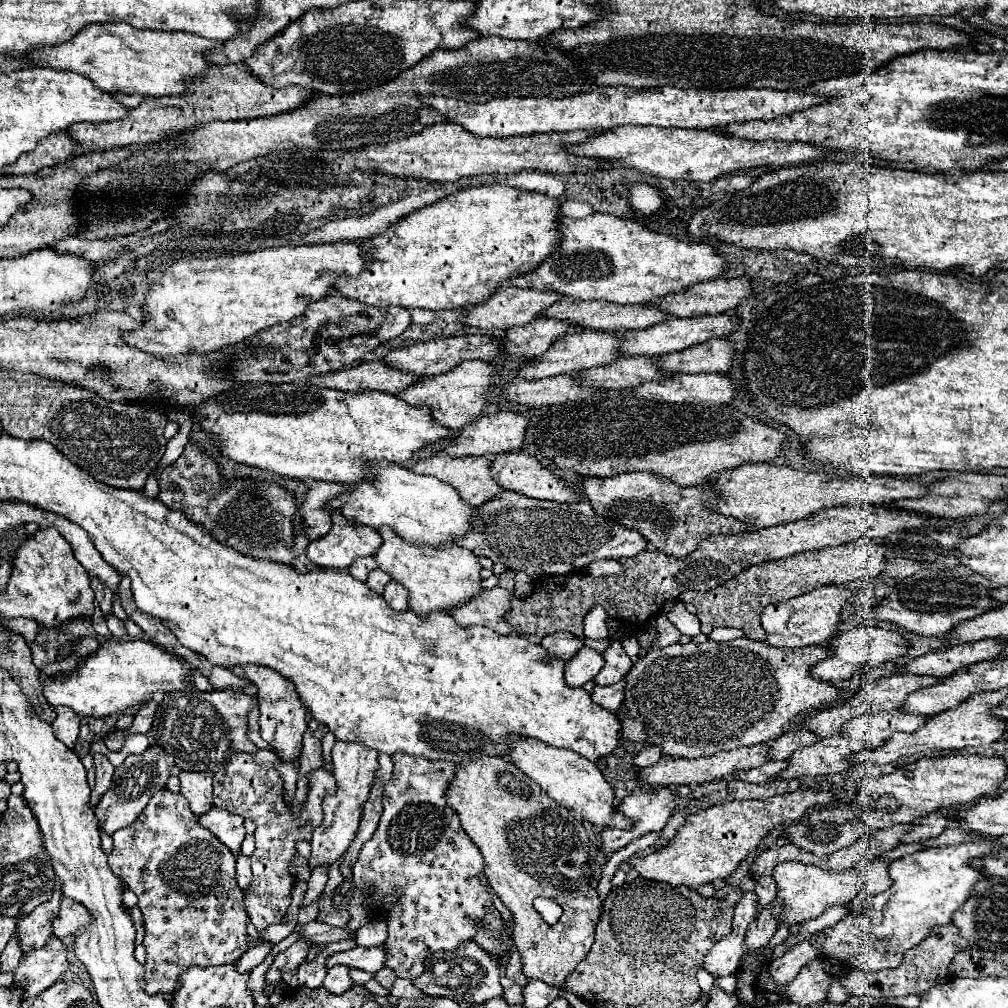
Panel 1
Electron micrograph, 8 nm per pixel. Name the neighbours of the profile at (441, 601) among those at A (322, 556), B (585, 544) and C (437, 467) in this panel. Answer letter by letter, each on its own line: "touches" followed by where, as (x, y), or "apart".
A: touches (381, 542)
B: touches (467, 548)
C: apart

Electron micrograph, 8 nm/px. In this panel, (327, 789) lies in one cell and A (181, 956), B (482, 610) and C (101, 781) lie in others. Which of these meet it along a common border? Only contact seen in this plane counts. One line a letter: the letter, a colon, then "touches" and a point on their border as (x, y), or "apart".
A: touches (244, 904)
B: apart
C: apart

